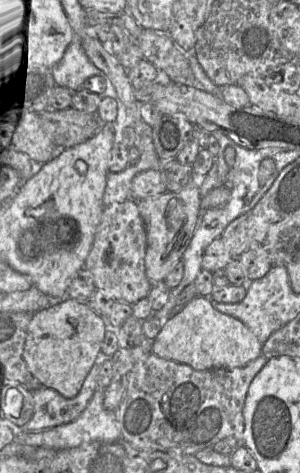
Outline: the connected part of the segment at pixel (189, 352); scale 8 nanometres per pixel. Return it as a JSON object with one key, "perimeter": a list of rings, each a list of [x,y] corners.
{"perimeter":[[[196,296],[168,320],[165,320],[158,335],[152,340],[152,353],[160,358],[187,364],[194,370],[238,368],[262,355],[262,344],[254,333],[239,319],[217,311],[209,297]]]}

